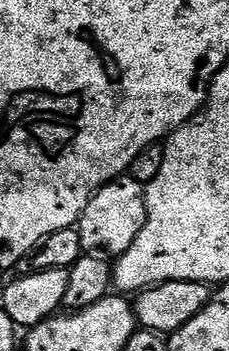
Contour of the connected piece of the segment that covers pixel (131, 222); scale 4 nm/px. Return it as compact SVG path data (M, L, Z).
M128 173L119 179L113 179L104 183L91 197L87 209L82 213L76 226L81 238L81 250L86 255L100 255L102 257L116 257L127 253L131 249L131 241L139 237L139 229L145 224L145 187L139 181L135 181Z

